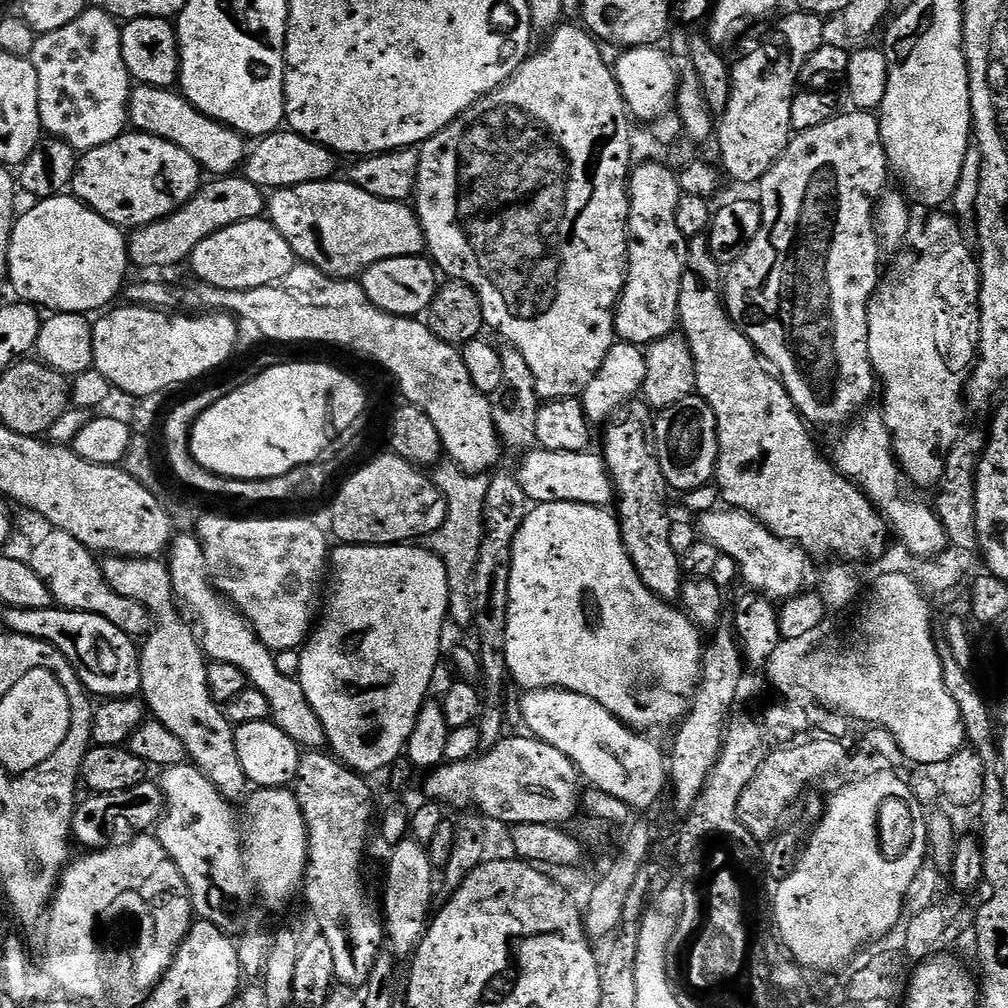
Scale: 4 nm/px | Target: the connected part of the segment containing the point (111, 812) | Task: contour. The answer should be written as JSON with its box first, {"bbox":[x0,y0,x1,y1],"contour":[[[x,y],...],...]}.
{"bbox":[72,782,166,850],"contour":[[[145,782],[113,796],[92,794],[87,798],[89,800],[81,799],[76,805],[76,813],[72,816],[72,835],[77,845],[85,844],[88,850],[109,847],[108,836],[113,836],[113,841],[124,842],[133,833],[147,833],[159,825],[166,811],[166,799],[156,782]]]}

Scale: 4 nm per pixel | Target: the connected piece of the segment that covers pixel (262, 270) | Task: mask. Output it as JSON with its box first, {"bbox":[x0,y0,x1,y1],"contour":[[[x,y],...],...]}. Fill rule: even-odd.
{"bbox":[190,219,294,290],"contour":[[[267,219],[238,222],[238,226],[226,226],[218,234],[210,234],[193,250],[190,265],[196,271],[196,280],[226,290],[250,290],[258,286],[276,284],[294,267],[292,247]]]}

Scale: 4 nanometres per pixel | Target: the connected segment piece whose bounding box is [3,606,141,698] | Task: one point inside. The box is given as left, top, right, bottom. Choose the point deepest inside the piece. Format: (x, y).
(107, 662)

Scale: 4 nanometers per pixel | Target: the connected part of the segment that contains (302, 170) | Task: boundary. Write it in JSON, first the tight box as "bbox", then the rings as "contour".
{"bbox":[242,130,337,190],"contour":[[[277,130],[268,136],[261,136],[251,145],[250,153],[242,165],[242,174],[254,186],[265,190],[289,188],[306,182],[331,180],[337,175],[337,153],[326,146],[307,140],[305,136],[291,130]]]}

